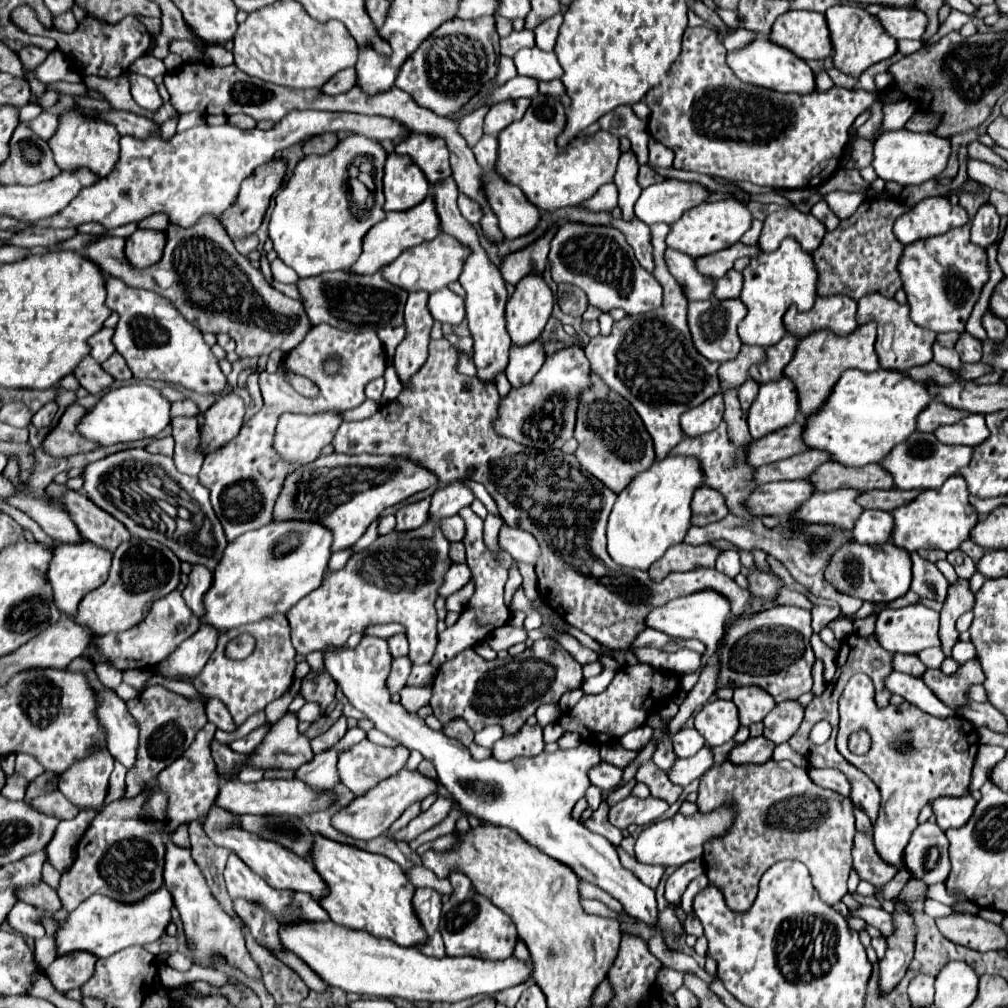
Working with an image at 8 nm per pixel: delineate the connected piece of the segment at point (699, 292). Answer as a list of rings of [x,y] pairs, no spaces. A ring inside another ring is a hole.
[[[673,248],[665,250],[665,264],[673,278],[683,286],[687,300],[709,300],[715,280],[697,272],[691,256],[675,252]]]

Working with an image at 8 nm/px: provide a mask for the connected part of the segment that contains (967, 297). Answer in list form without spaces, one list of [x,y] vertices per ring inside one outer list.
[[[969,224],[945,232],[945,236],[935,236],[905,246],[899,260],[899,272],[911,306],[911,320],[917,326],[929,328],[937,334],[965,332],[967,318],[981,294],[983,284],[989,280],[987,252],[969,242]]]

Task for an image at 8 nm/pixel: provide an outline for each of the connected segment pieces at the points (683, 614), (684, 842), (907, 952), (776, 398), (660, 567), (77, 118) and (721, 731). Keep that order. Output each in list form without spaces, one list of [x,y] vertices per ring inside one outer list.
[[[701,590],[701,592],[695,592],[695,594],[689,594],[689,596],[683,596],[683,598],[675,598],[675,600],[669,600],[667,604],[659,606],[659,608],[653,608],[647,616],[645,616],[645,626],[647,628],[653,628],[653,630],[659,630],[671,638],[695,638],[699,642],[703,642],[707,647],[706,652],[701,659],[701,665],[699,669],[691,674],[684,675],[680,681],[680,688],[684,692],[688,693],[697,683],[702,668],[707,663],[707,660],[714,653],[717,642],[721,638],[721,628],[725,626],[725,620],[729,618],[729,602],[713,592],[713,590]]]
[[[717,808],[709,814],[695,814],[695,816],[683,816],[677,812],[669,820],[659,820],[651,826],[647,826],[635,844],[635,860],[641,864],[659,864],[659,866],[681,866],[689,860],[695,860],[703,854],[703,842],[715,836],[721,836],[727,826],[733,822],[731,808]]]
[[[905,902],[895,904],[893,922],[895,932],[887,936],[887,952],[879,960],[879,994],[889,994],[905,976],[909,962],[913,960],[915,952],[915,936],[917,928],[913,916],[907,912],[909,908]]]
[[[781,376],[771,384],[761,384],[757,398],[747,412],[747,424],[753,438],[761,438],[777,428],[795,422],[799,414],[795,384],[791,378]]]
[[[675,544],[671,546],[661,560],[657,560],[649,568],[651,580],[659,582],[671,572],[687,572],[695,568],[715,568],[715,560],[721,554],[721,550],[713,544],[701,544],[701,546],[689,546],[689,544]]]
[[[69,110],[59,116],[59,128],[57,134],[49,140],[49,146],[55,154],[55,162],[65,172],[75,172],[79,168],[87,168],[89,172],[95,172],[95,176],[105,178],[115,170],[115,164],[119,160],[119,132],[111,124],[103,124],[93,118],[81,116],[77,110]]]
[[[729,700],[707,702],[695,714],[695,730],[705,738],[707,746],[721,746],[729,742],[739,728],[737,708]]]

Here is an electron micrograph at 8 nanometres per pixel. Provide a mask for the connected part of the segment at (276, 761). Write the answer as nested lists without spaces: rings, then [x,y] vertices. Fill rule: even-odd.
[[[286,713],[271,726],[271,732],[267,732],[263,742],[249,754],[245,766],[261,770],[295,770],[309,762],[313,758],[313,750],[309,738],[299,734],[298,723],[295,713]]]

